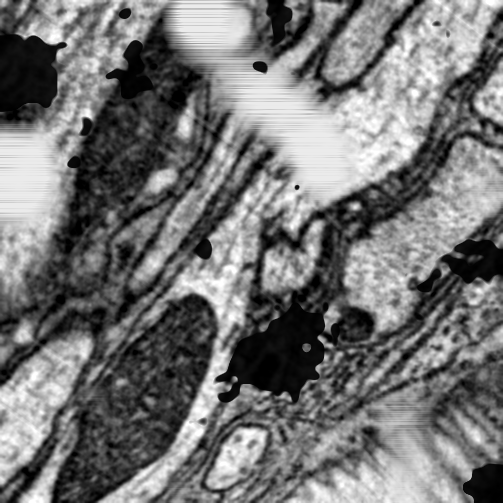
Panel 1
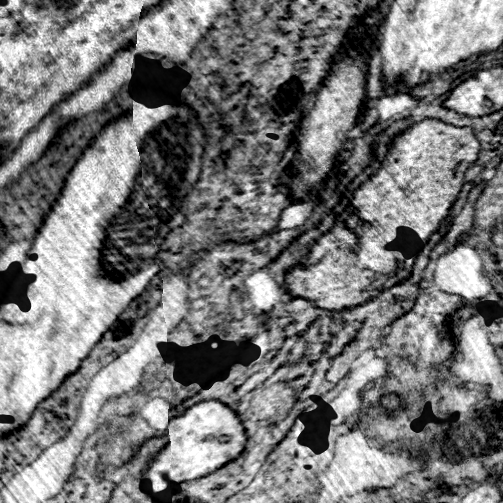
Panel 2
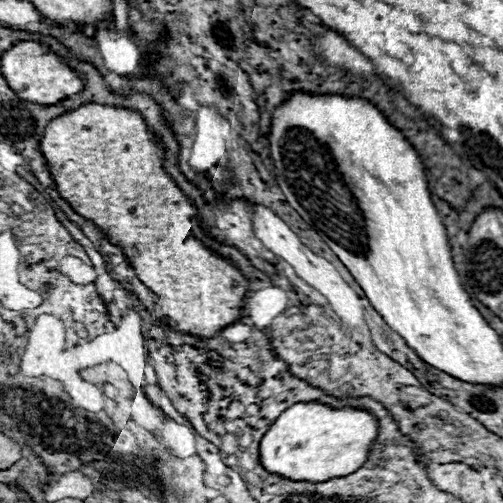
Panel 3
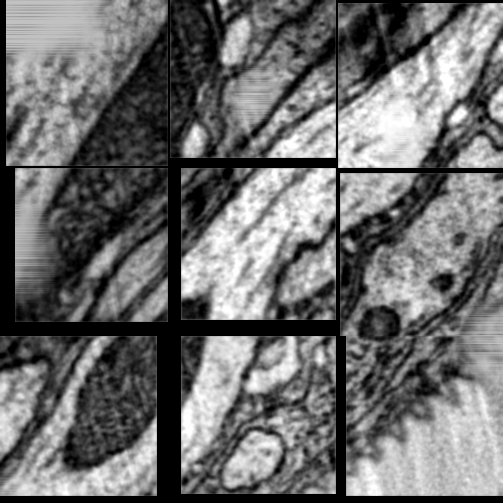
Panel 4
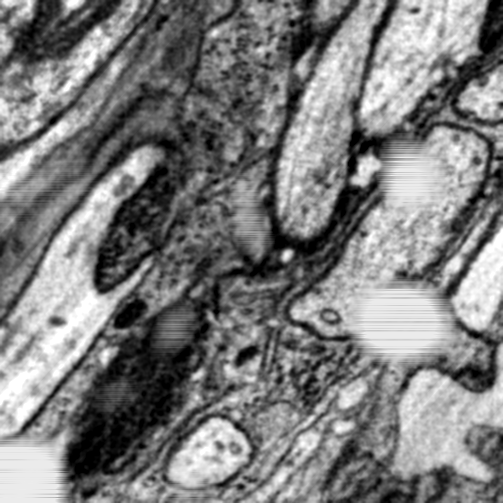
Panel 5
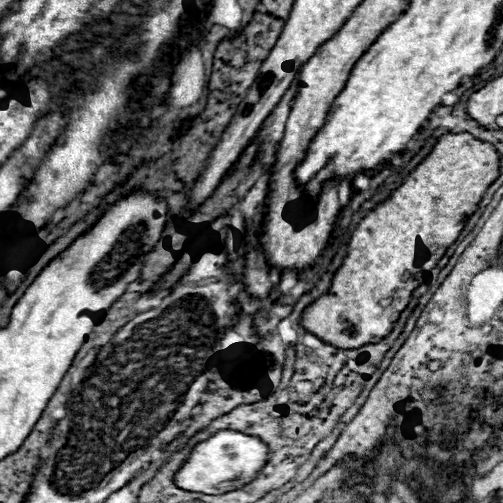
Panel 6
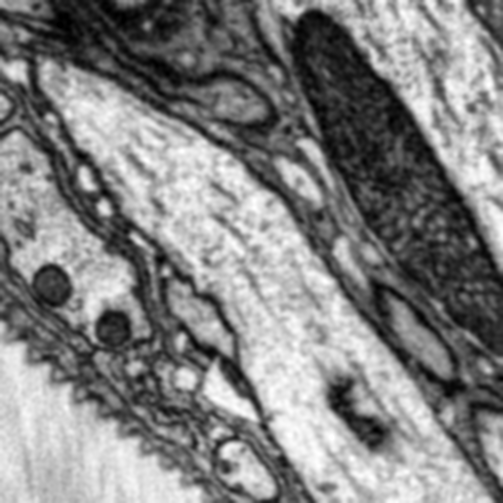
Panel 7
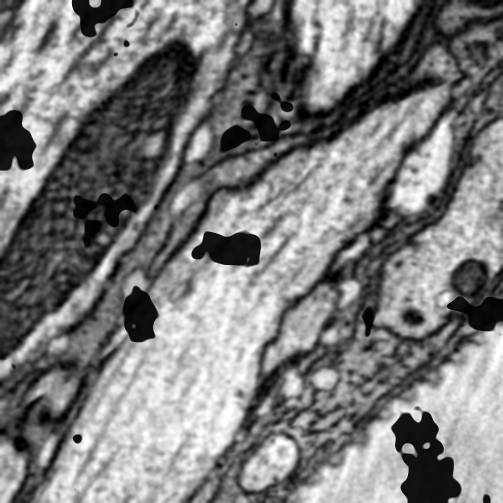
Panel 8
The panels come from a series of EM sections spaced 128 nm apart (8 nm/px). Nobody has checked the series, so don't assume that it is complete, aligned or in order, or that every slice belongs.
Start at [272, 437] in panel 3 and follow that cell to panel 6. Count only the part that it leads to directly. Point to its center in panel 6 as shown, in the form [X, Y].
[221, 464]

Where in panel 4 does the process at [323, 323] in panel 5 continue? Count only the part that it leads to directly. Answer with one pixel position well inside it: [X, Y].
[457, 227]

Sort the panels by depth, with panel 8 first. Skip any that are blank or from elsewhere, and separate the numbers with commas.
8, 7, 4, 1, 6, 5, 2, 3

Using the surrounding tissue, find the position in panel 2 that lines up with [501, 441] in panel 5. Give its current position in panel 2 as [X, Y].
[499, 438]

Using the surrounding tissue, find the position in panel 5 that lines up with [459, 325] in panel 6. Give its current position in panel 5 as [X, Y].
[466, 322]

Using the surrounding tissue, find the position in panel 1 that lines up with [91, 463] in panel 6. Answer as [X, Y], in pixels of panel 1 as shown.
[99, 472]

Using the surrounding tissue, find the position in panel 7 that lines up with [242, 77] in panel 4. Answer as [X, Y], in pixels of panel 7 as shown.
[268, 84]

